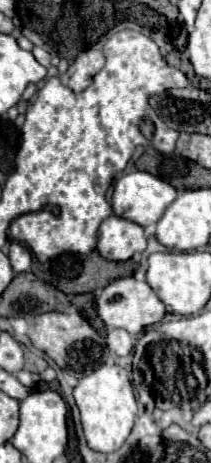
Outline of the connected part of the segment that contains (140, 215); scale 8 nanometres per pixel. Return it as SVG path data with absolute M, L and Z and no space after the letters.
M135 170L135 172L125 174L125 176L121 176L121 178L115 180L111 206L113 206L113 214L117 214L121 218L127 218L127 220L137 222L139 226L143 226L145 238L149 238L151 234L157 238L157 220L161 220L163 210L167 210L167 206L175 198L177 198L177 190L169 182L165 182L161 178L155 178L149 172Z

